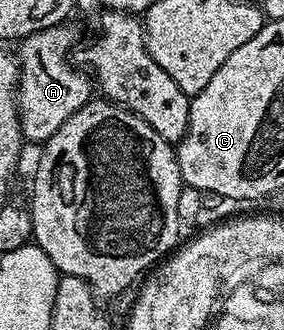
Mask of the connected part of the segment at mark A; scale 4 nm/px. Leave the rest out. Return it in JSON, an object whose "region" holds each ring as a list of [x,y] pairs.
{"region":[[[61,23],[31,33],[19,42],[18,64],[20,67],[20,84],[18,86],[18,104],[20,107],[20,129],[25,142],[43,143],[94,97],[94,81],[83,68],[75,69],[68,65],[68,48],[76,41],[76,33],[71,24]]]}

